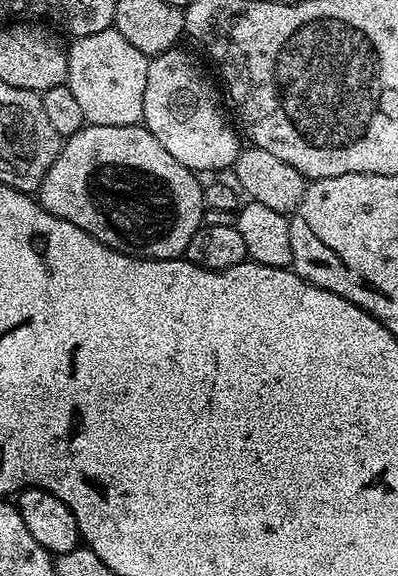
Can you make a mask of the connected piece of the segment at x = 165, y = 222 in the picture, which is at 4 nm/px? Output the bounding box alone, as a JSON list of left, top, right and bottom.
[37,123,204,260]

